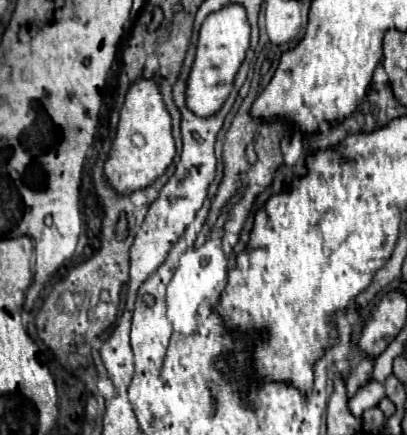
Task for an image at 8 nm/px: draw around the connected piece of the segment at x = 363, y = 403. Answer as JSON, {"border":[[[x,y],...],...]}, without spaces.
{"border":[[[372,379],[372,381],[368,381],[366,385],[362,385],[362,387],[358,389],[358,393],[350,399],[348,409],[350,409],[350,413],[352,413],[356,419],[360,419],[362,413],[364,413],[366,409],[376,407],[384,395],[386,395],[386,393],[384,393],[384,385]]]}

